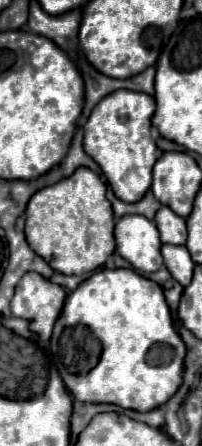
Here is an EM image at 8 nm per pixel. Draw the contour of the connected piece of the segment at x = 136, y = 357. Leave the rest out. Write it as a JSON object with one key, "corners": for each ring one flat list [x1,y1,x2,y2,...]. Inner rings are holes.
{"corners":[[102,268,96,270,88,280,84,280,68,298,62,310,62,316,56,320,54,328,66,330,66,326,88,326,98,340,102,340,102,356,96,368,92,368,86,376,62,372,61,378,70,390,70,395,80,402,106,402,106,404,118,404,122,408,138,410,138,412,150,412,162,404,166,404,176,390,182,384,182,370,184,370,184,356,186,346,178,332,172,326,170,308,166,304,164,292,158,284,152,280,140,276,138,272,130,268]]}

